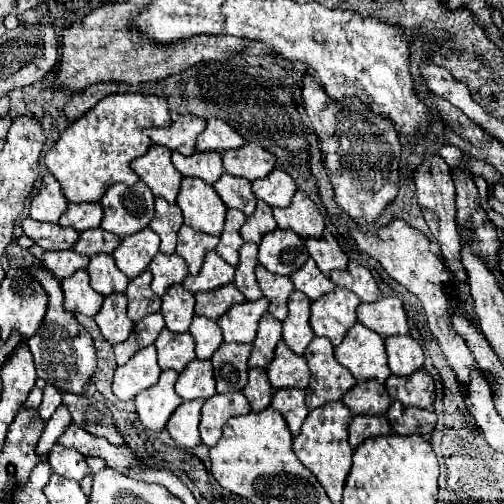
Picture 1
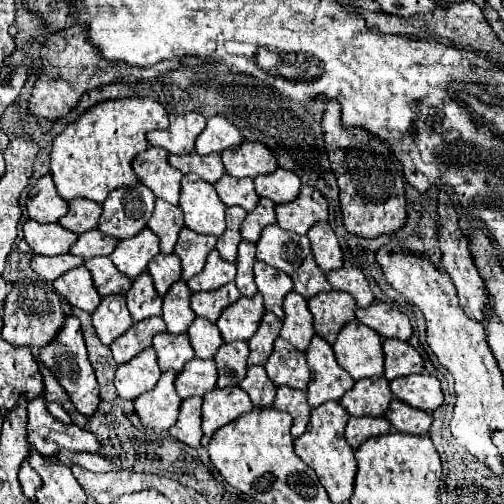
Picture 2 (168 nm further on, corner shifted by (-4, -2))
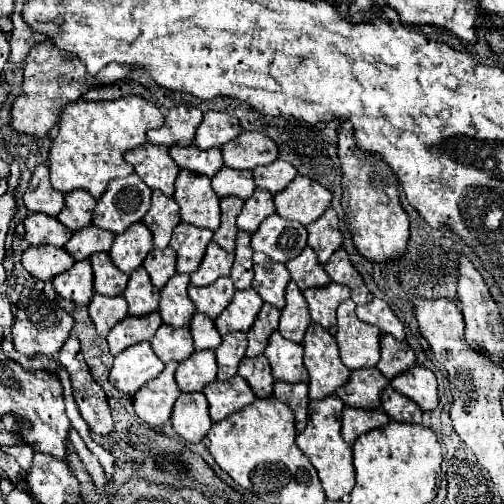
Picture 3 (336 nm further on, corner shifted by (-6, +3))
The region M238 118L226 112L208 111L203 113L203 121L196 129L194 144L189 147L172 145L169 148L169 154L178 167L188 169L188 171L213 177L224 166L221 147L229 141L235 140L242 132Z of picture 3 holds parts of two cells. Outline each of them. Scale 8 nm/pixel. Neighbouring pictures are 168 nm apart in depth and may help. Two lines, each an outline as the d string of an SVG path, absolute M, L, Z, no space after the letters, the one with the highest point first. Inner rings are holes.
M211 110L203 113L203 121L196 129L194 144L203 150L222 147L235 140L242 130L237 117Z
M196 144L189 147L172 145L169 154L178 167L188 169L188 171L213 177L224 166L221 147L211 147L211 149L199 149Z

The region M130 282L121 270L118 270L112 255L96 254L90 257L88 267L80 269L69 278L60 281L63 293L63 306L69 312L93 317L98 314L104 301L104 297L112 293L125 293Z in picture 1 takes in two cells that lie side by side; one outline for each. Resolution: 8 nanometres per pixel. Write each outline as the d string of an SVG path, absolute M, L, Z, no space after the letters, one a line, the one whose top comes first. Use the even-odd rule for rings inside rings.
M96 254L90 257L88 267L90 286L98 294L108 296L112 293L125 293L130 282L121 270L118 270L112 255Z
M80 269L69 278L64 278L60 281L60 286L66 310L89 317L98 314L105 296L92 289L86 269Z

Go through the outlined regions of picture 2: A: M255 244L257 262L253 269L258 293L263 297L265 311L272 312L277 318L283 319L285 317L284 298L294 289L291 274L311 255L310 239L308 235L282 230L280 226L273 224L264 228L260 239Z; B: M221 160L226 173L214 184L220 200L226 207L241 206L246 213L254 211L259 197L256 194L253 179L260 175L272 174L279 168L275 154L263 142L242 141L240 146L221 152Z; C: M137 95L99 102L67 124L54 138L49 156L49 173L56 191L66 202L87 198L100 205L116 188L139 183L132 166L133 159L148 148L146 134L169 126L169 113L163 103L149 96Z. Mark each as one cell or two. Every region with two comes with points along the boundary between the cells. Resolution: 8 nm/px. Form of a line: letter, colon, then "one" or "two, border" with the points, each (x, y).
A: two, border (257, 261), (260, 260), (268, 263), (290, 275)
B: two, border (226, 173), (235, 177), (248, 177), (252, 179)
C: one

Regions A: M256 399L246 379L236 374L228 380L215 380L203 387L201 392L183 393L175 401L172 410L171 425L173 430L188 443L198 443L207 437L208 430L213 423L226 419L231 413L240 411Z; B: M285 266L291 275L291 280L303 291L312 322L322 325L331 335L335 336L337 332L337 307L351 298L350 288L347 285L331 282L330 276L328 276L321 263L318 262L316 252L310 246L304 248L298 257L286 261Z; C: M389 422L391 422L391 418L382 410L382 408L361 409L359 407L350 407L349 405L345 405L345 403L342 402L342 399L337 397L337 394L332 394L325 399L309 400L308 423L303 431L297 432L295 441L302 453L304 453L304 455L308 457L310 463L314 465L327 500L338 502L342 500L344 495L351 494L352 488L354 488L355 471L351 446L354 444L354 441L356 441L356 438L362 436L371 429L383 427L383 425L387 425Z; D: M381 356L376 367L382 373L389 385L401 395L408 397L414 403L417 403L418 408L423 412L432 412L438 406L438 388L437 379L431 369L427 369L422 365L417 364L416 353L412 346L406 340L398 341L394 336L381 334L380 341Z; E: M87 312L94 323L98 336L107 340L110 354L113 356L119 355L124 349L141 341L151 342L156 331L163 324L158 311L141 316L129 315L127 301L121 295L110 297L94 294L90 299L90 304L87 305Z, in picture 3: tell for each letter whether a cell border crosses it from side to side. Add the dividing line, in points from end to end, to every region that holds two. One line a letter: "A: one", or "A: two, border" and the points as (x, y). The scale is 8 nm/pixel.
A: two, border (201, 391), (206, 397), (208, 413), (213, 422)
B: two, border (330, 282), (323, 286), (308, 287), (303, 292)
C: two, border (345, 405), (341, 409), (340, 434), (350, 446)
D: two, border (417, 364), (400, 372), (388, 381)
E: two, border (128, 316), (124, 316), (105, 337)

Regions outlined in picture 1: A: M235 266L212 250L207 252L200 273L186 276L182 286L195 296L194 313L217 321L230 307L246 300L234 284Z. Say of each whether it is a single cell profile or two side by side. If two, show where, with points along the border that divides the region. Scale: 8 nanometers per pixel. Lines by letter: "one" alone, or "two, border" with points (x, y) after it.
A: two, border (232, 281), (210, 291), (200, 291), (195, 295)

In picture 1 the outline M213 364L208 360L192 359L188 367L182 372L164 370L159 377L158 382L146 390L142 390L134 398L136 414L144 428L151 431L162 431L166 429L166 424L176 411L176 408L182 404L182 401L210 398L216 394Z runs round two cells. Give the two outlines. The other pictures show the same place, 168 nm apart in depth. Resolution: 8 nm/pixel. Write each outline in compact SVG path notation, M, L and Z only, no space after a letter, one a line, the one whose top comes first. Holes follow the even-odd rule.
M192 359L188 367L179 372L175 391L183 401L210 398L217 393L213 364L208 360Z
M172 369L164 370L154 386L135 396L136 414L147 430L165 430L170 416L182 404L183 400L175 391L178 374L179 372Z

